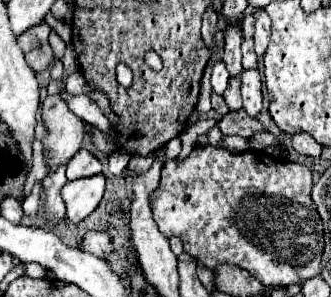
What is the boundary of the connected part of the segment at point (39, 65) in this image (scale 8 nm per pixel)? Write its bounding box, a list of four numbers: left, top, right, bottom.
[18,22,54,72]

